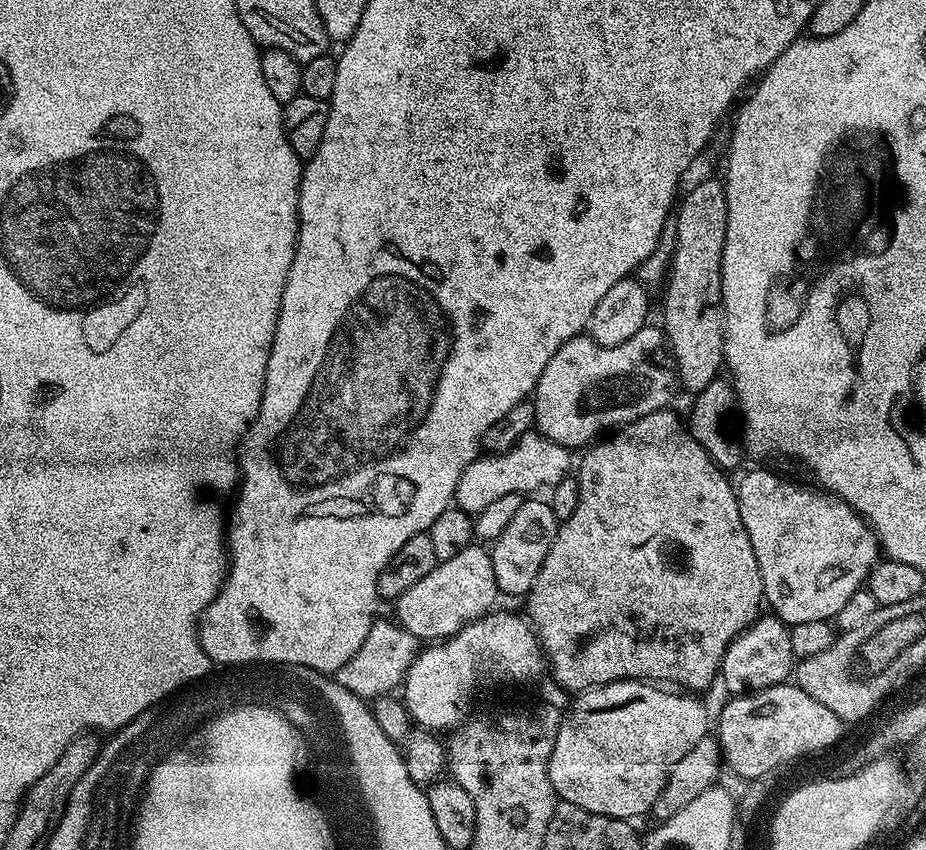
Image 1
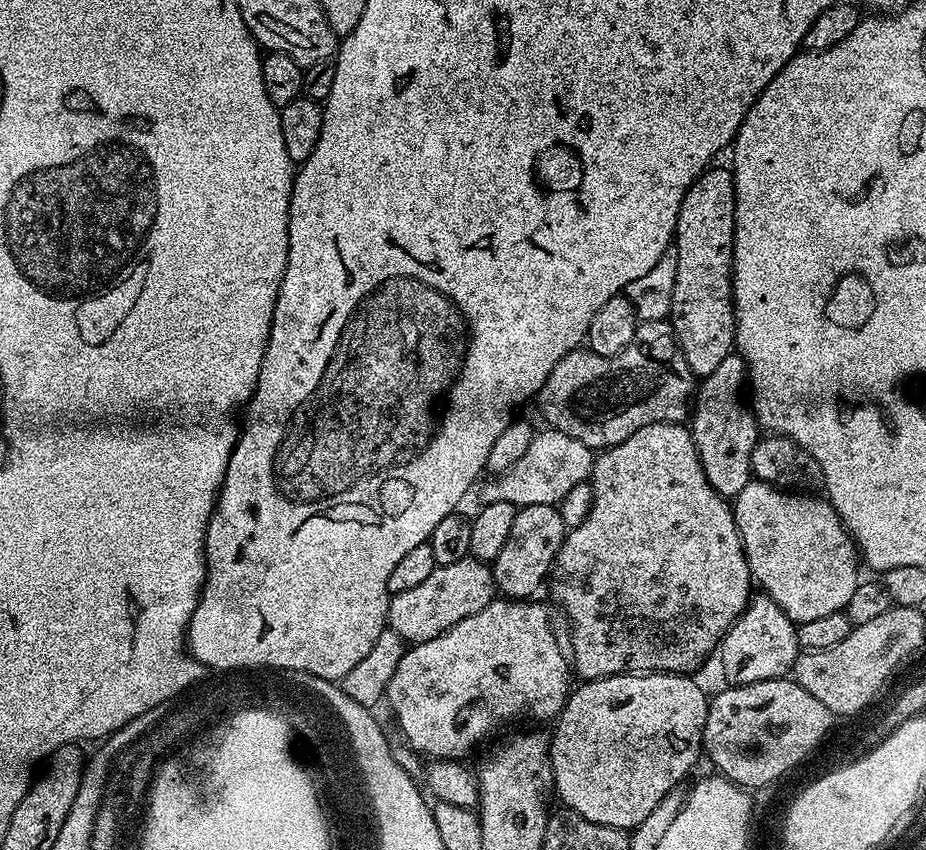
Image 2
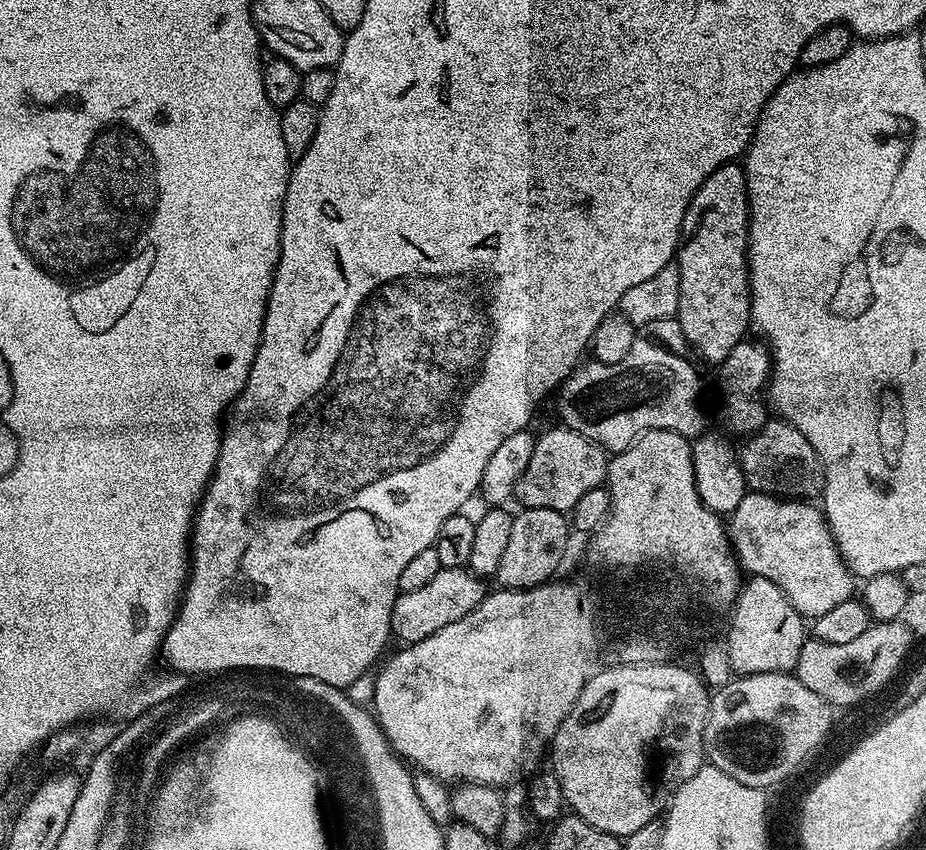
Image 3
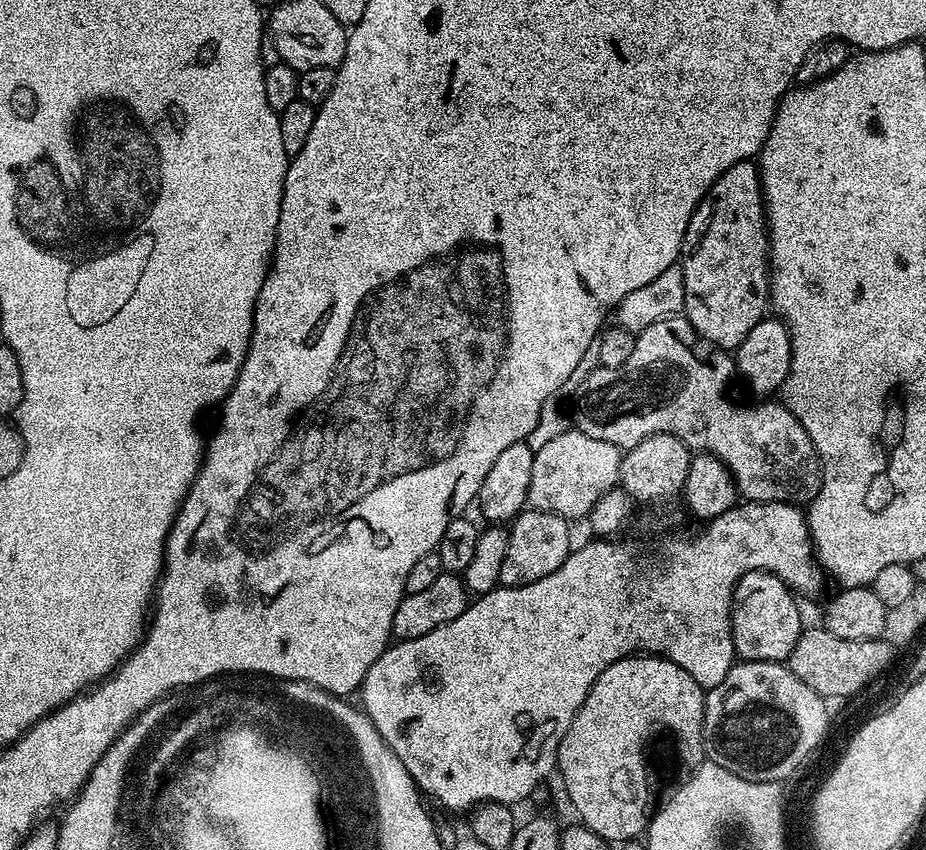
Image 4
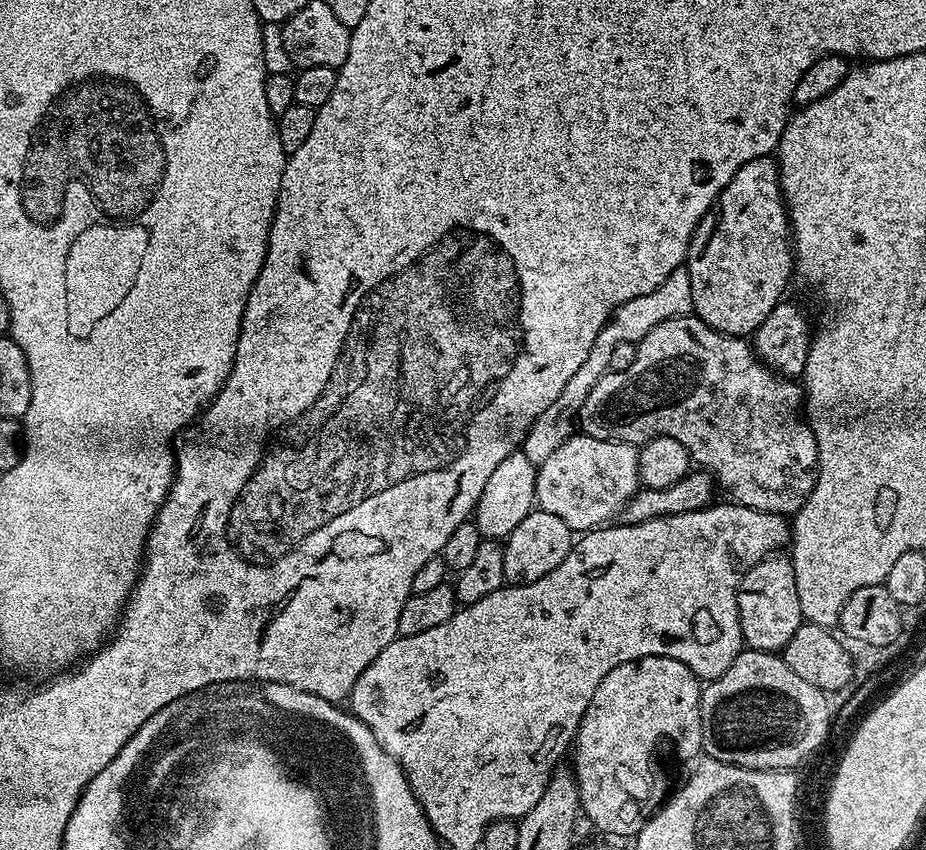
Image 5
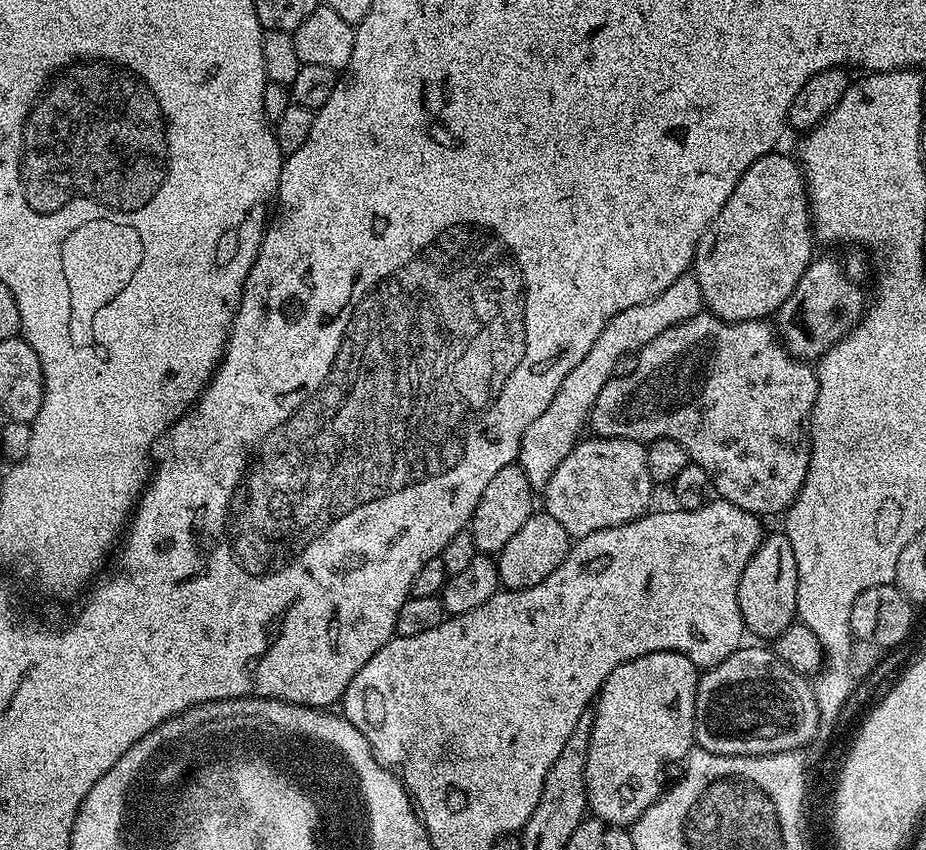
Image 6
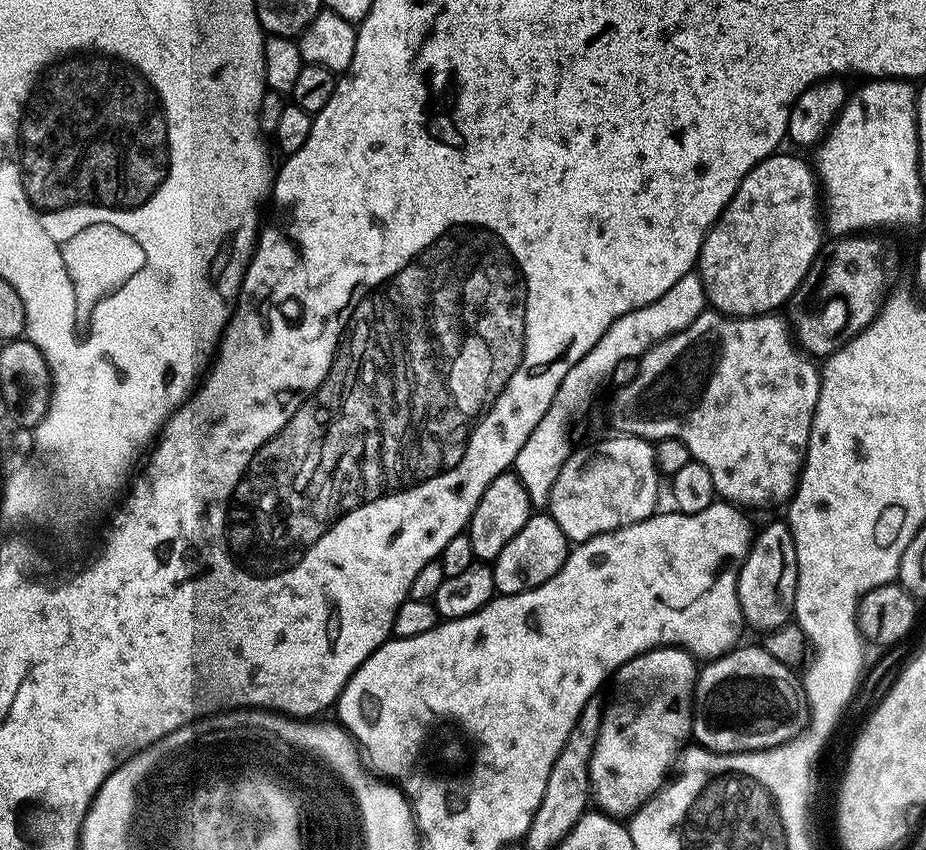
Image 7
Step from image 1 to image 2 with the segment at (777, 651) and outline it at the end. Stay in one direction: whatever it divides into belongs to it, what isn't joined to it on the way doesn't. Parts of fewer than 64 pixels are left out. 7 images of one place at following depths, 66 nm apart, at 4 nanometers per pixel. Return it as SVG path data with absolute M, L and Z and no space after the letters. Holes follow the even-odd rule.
M766 594L757 595L748 601L744 613L728 627L718 649L720 668L727 683L732 686L782 680L796 665L796 657L802 649L798 642L797 623L791 620ZM760 596L760 597L759 597Z

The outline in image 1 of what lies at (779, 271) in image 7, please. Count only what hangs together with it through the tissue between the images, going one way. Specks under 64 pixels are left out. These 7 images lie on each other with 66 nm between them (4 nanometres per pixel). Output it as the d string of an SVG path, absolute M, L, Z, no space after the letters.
M716 179L704 180L686 192L674 216L676 249L672 252L670 271L662 288L662 331L679 383L683 387L685 384L689 393L695 394L706 390L706 386L717 380L724 368L724 313L720 299L722 246L726 242L726 190Z

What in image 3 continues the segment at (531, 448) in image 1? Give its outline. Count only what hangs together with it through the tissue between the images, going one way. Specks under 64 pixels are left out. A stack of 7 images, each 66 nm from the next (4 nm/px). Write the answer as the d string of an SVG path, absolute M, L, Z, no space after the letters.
M555 427L535 437L529 465L521 474L514 493L514 500L520 503L521 509L549 508L568 514L582 494L605 483L609 457L604 449L574 430Z

